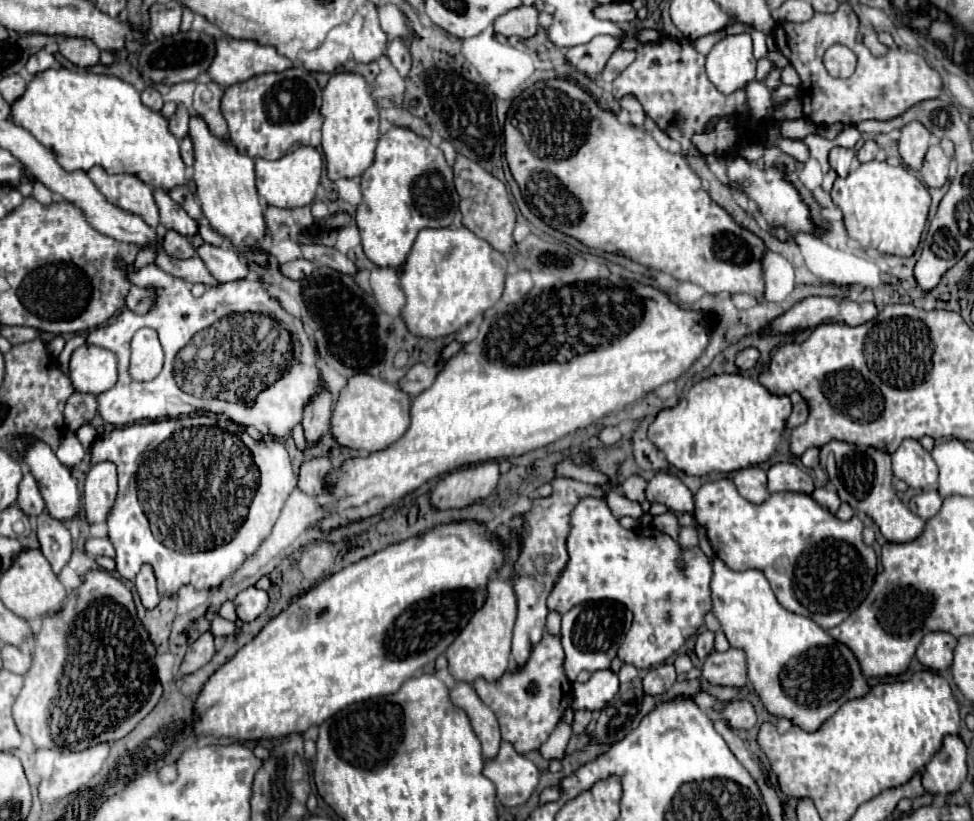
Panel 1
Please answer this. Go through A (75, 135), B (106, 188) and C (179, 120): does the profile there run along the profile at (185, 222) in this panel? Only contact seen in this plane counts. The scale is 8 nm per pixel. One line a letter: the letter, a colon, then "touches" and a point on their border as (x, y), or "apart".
A: touches (161, 188)
B: touches (156, 205)
C: apart

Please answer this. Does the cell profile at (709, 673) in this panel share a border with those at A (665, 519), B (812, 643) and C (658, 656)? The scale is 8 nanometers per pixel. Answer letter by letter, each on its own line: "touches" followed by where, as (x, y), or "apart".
A: apart
B: touches (746, 661)
C: apart

